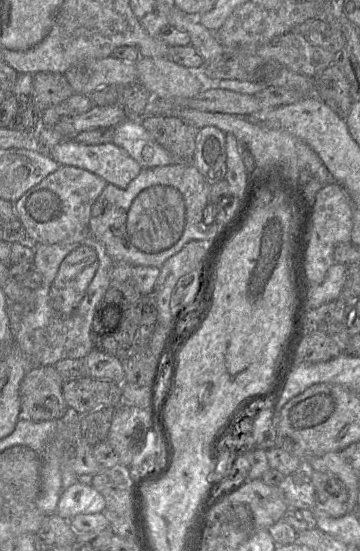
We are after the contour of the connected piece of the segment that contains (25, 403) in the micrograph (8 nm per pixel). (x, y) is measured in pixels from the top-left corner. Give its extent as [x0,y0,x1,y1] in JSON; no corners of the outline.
[19,366,69,422]

